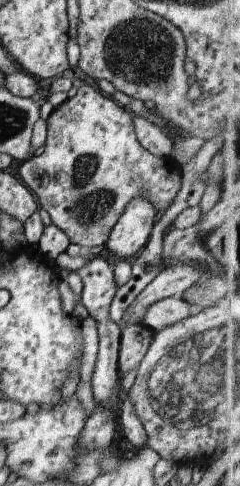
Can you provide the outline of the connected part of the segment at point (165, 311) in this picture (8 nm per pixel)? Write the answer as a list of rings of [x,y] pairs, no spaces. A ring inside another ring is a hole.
[[[170,296],[150,305],[141,323],[152,329],[153,333],[160,332],[162,329],[192,315],[193,311],[190,306],[180,297]]]

